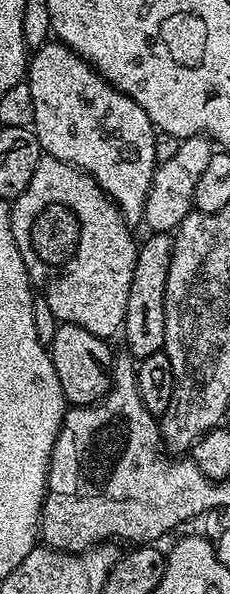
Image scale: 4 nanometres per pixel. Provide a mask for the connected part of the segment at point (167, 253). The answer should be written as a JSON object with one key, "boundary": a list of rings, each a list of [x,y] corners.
{"boundary":[[[151,233],[148,239],[138,244],[135,253],[135,268],[133,269],[133,285],[129,285],[129,305],[125,305],[125,321],[121,339],[127,342],[126,354],[138,361],[149,357],[163,349],[165,341],[165,281],[169,277],[169,261],[171,260],[171,248],[173,239],[167,233]]]}

